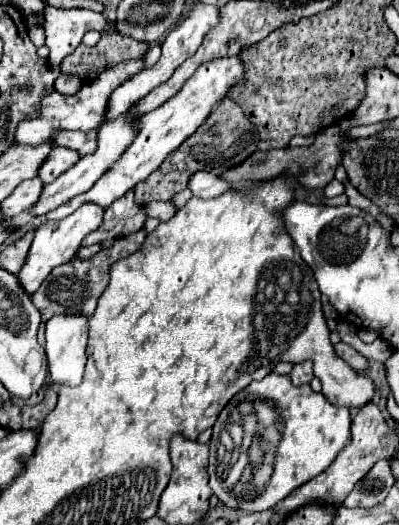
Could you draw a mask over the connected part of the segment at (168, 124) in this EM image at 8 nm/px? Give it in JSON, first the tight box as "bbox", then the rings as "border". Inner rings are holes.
{"bbox":[47,56,243,220],"border":[[[237,56],[221,58],[221,60],[211,60],[211,62],[201,64],[197,68],[197,72],[183,84],[183,88],[173,98],[169,98],[157,110],[153,110],[153,112],[149,112],[149,114],[145,114],[145,116],[139,118],[135,140],[125,150],[125,154],[99,178],[99,182],[89,192],[73,198],[73,200],[69,200],[65,206],[59,206],[53,212],[49,212],[47,214],[47,220],[61,220],[61,218],[73,214],[85,202],[99,204],[101,208],[111,206],[111,202],[115,202],[117,198],[121,198],[137,182],[145,180],[153,170],[157,170],[161,166],[161,162],[173,150],[177,150],[177,146],[181,146],[181,142],[185,138],[189,138],[205,122],[205,118],[209,116],[209,112],[213,110],[213,106],[219,100],[223,100],[227,96],[229,88],[233,84],[237,84],[241,78],[243,78],[243,66],[241,66],[241,60]]]}

